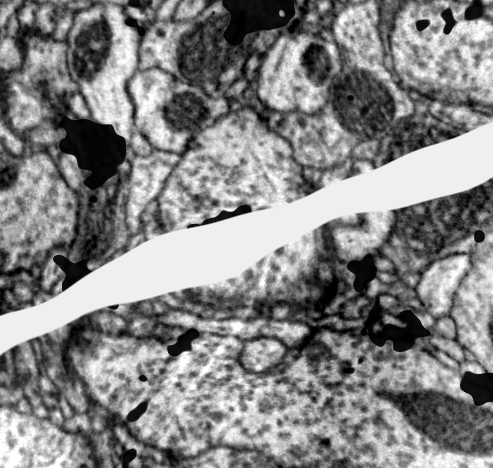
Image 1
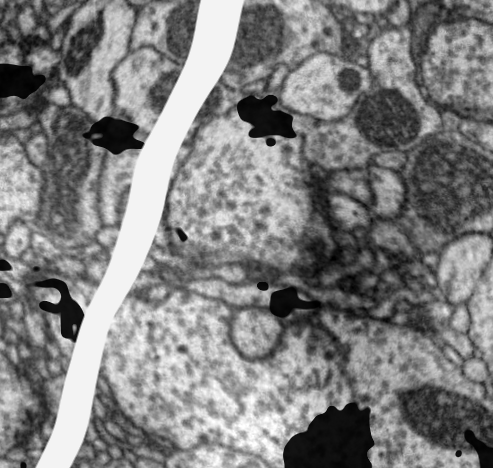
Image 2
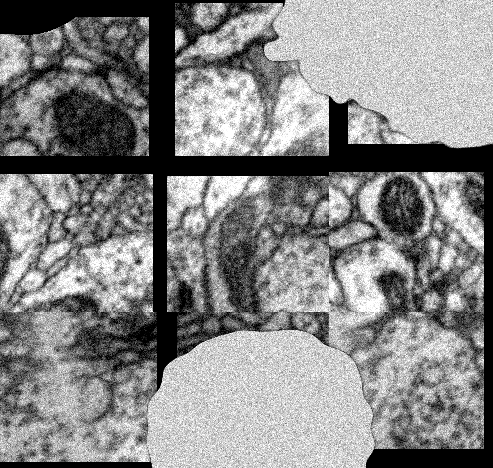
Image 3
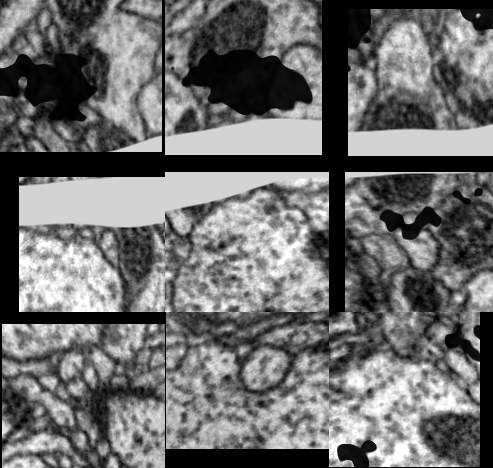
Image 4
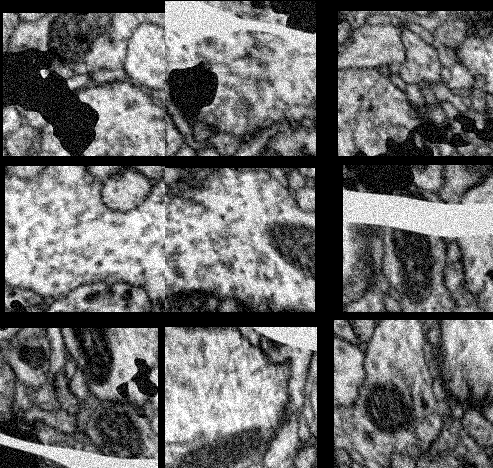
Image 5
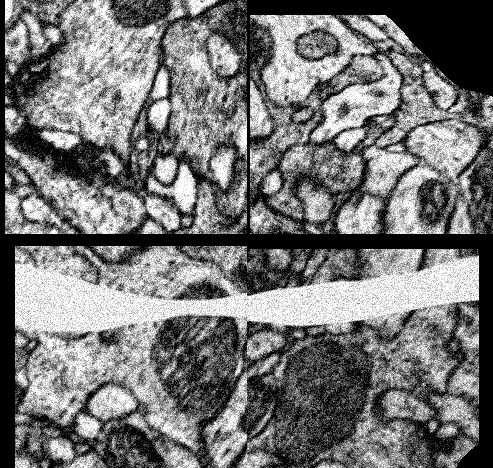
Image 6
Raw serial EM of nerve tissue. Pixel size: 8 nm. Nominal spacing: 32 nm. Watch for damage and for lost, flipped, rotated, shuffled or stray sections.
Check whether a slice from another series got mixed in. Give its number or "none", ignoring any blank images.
6

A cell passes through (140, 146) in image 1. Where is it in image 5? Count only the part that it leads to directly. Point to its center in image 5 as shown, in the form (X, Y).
(7, 121)

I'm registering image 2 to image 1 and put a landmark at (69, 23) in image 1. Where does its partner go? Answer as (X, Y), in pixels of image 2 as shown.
(68, 26)

